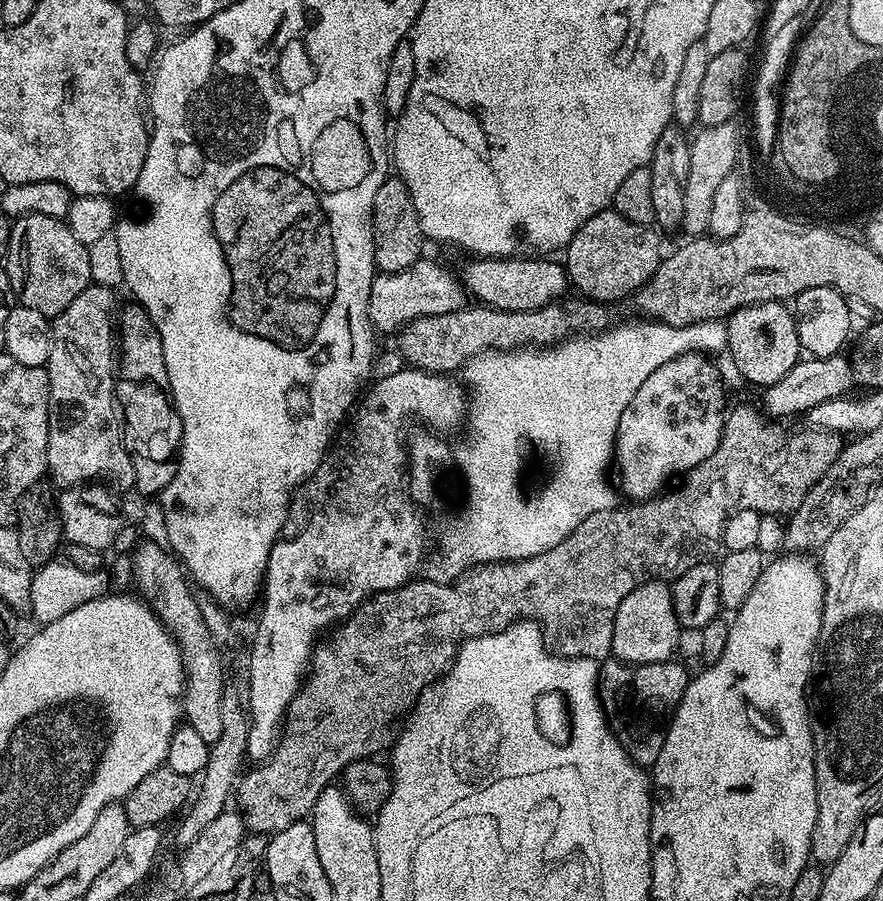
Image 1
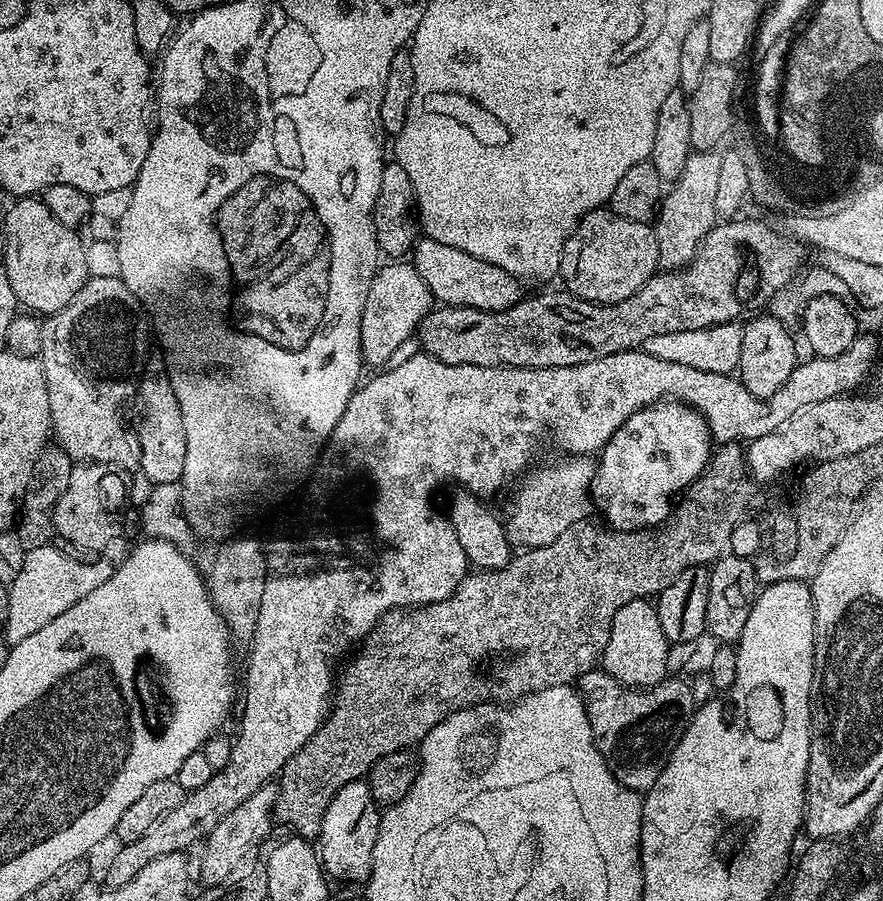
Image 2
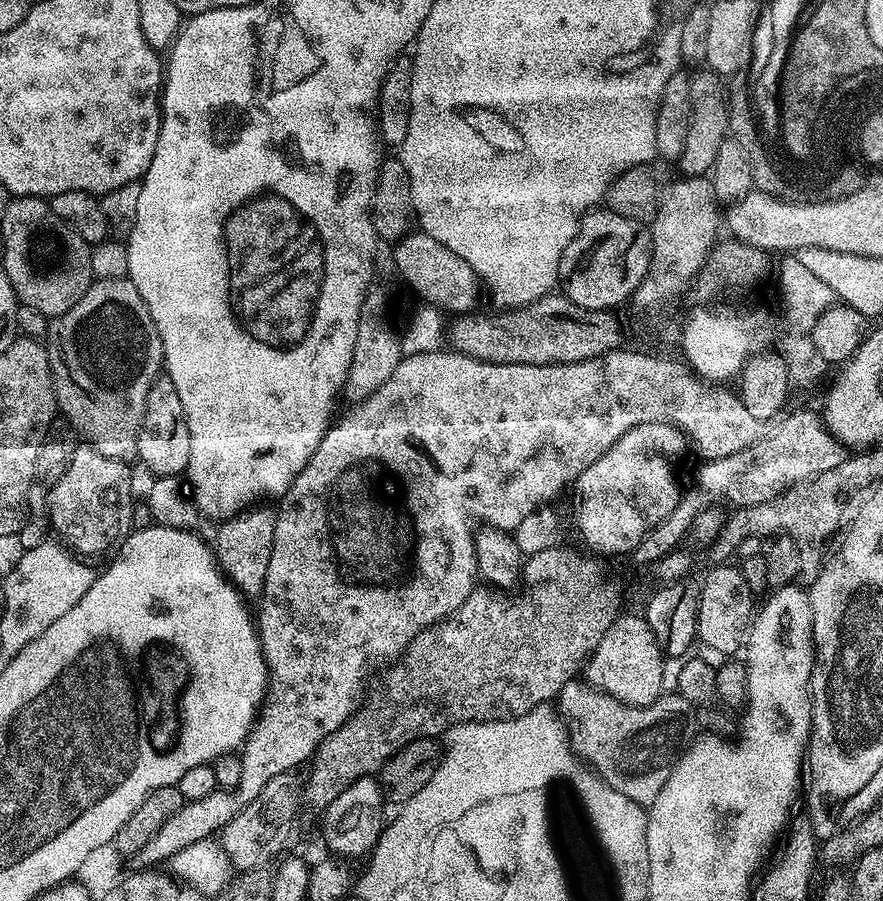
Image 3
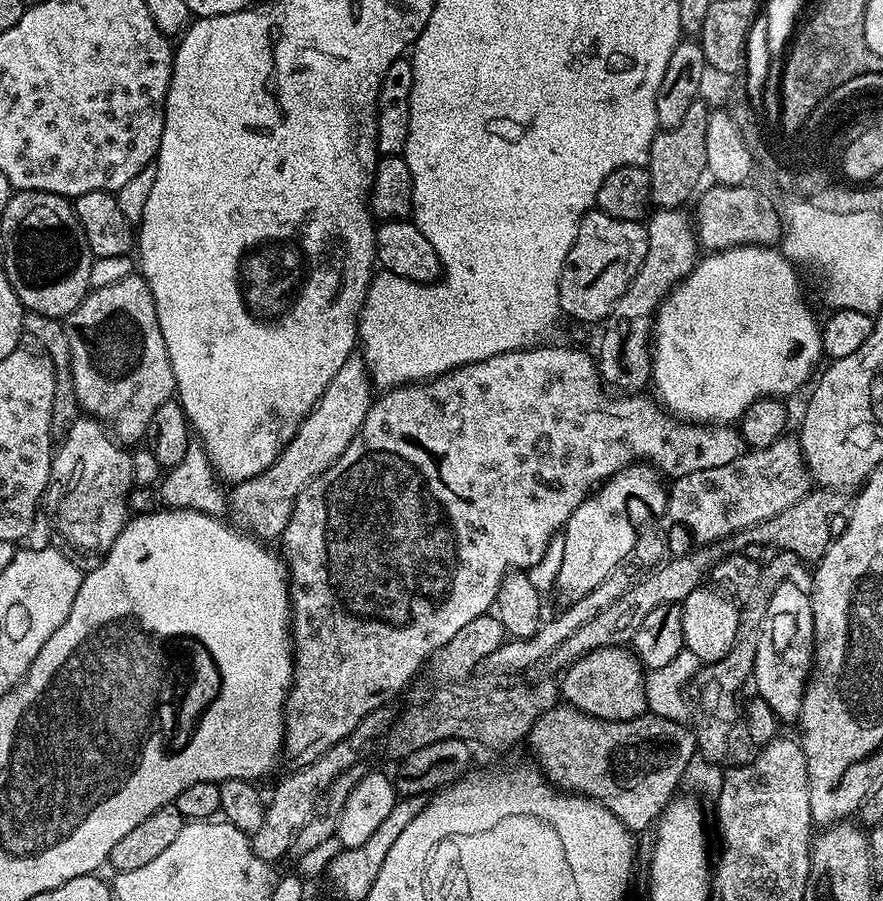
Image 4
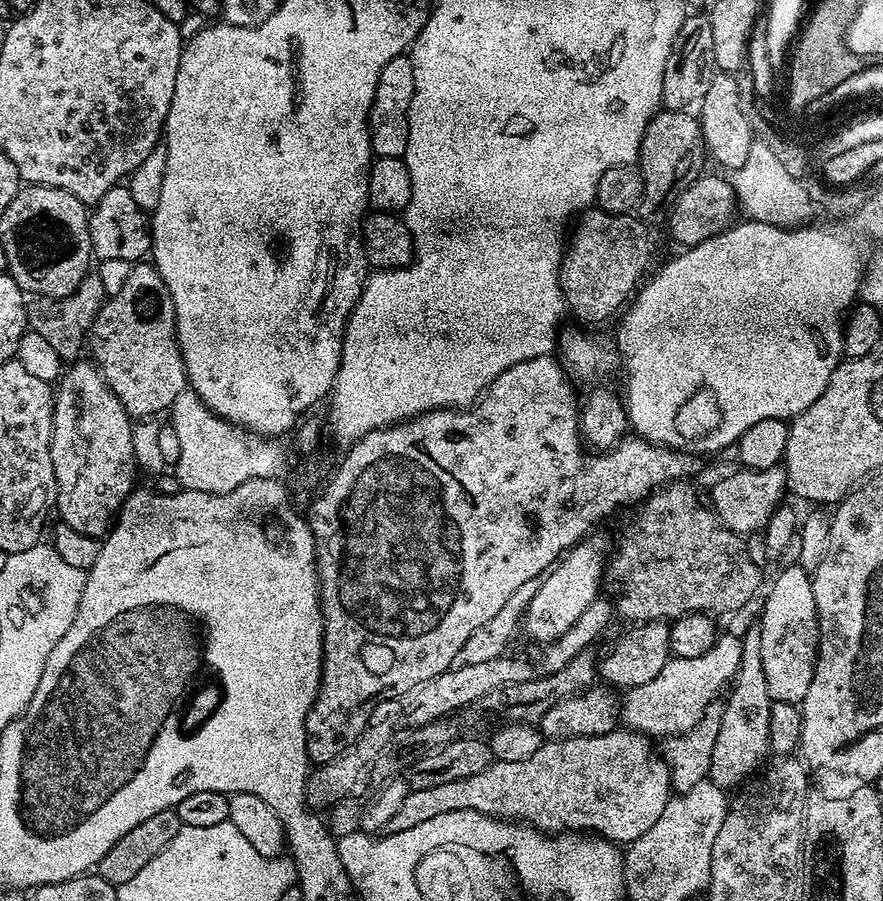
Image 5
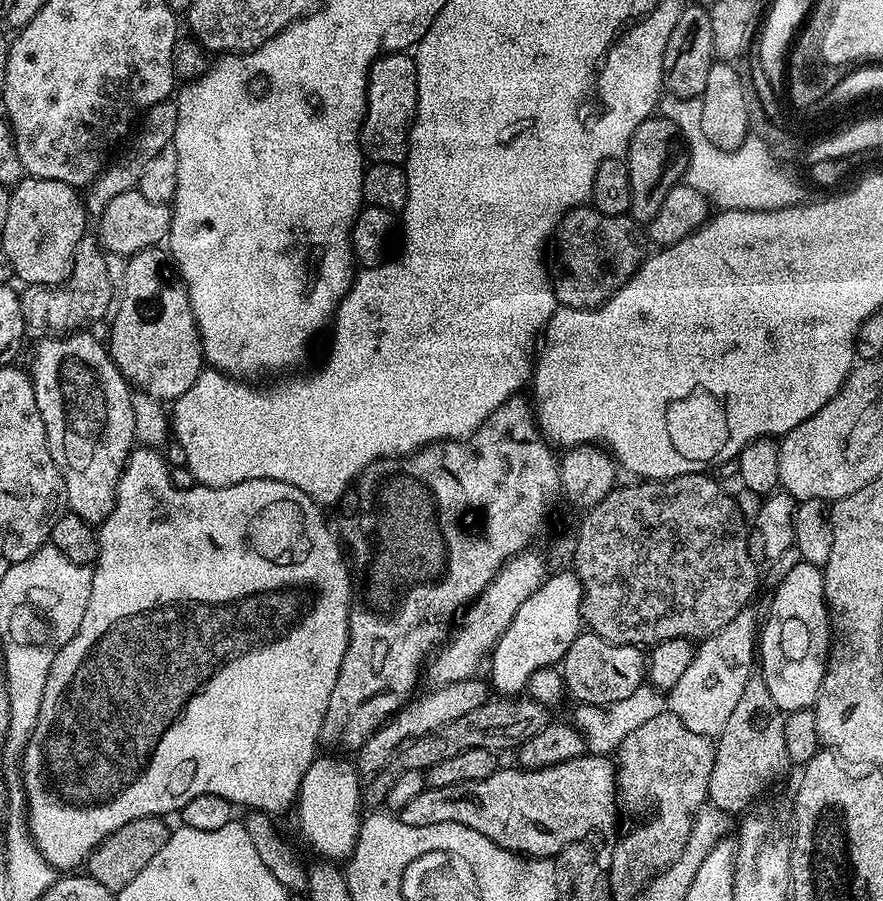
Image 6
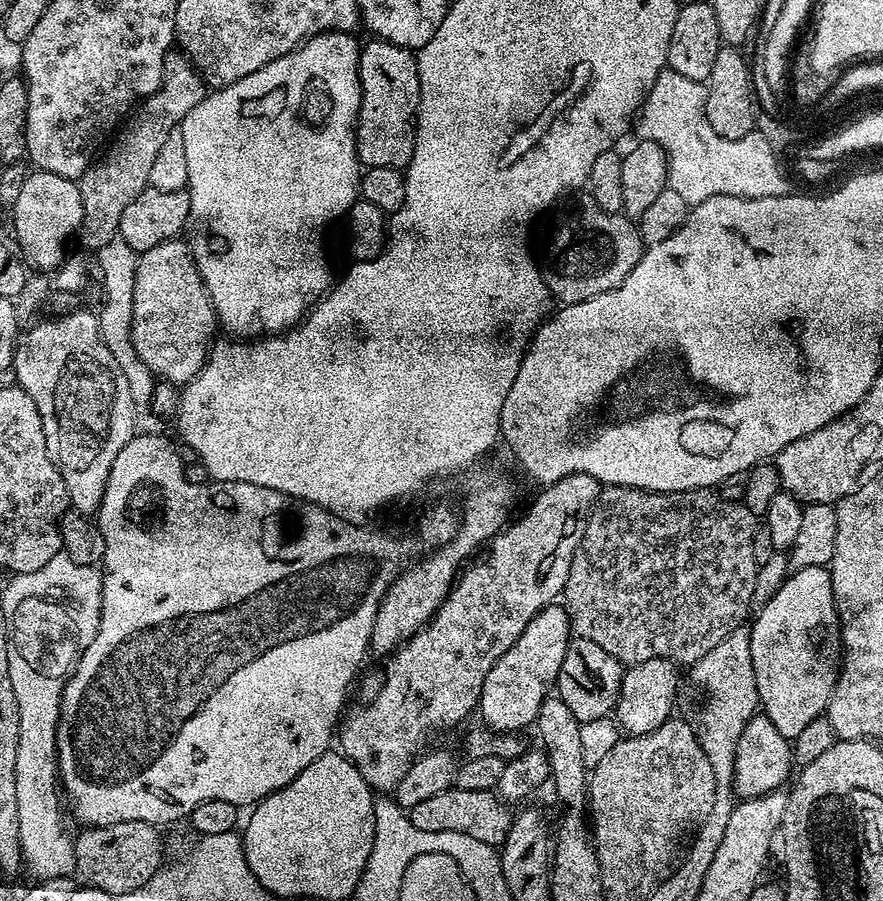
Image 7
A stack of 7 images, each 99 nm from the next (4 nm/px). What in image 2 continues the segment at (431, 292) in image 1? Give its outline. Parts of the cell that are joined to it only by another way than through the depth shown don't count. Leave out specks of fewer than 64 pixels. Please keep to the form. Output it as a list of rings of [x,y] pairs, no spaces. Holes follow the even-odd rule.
[[[384,262],[377,267],[374,278],[370,282],[370,290],[366,294],[366,306],[362,306],[362,354],[365,365],[380,370],[388,364],[390,354],[402,346],[402,342],[413,339],[424,317],[432,311],[434,301],[426,282],[418,274],[418,270],[410,262]]]

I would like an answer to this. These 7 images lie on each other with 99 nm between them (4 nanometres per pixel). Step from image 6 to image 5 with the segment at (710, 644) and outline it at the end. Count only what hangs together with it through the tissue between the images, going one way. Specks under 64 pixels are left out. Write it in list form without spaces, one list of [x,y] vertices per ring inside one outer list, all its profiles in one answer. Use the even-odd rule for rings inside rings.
[[[727,634],[717,635],[714,646],[710,646],[710,650],[706,650],[706,654],[698,654],[698,658],[677,656],[669,659],[668,664],[662,666],[658,678],[650,678],[650,682],[646,682],[646,686],[627,689],[625,696],[628,697],[625,700],[623,697],[618,708],[618,716],[623,727],[633,732],[643,732],[650,738],[657,738],[656,736],[667,738],[688,732],[709,711],[708,703],[715,698],[716,691],[724,687],[727,689],[733,683],[741,660],[741,639]]]

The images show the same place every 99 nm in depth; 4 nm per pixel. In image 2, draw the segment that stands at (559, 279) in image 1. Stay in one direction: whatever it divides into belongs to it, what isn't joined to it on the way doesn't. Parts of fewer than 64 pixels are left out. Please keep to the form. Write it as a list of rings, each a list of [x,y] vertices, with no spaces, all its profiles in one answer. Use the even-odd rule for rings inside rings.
[[[427,238],[417,239],[416,247],[410,253],[410,263],[418,270],[422,282],[426,282],[433,301],[444,306],[477,308],[484,313],[501,312],[510,306],[514,306],[522,298],[521,285],[507,272],[495,268],[490,262],[482,262],[482,258],[474,258],[470,254],[466,254],[466,250],[454,250],[454,246],[446,246],[446,242],[438,242]]]

